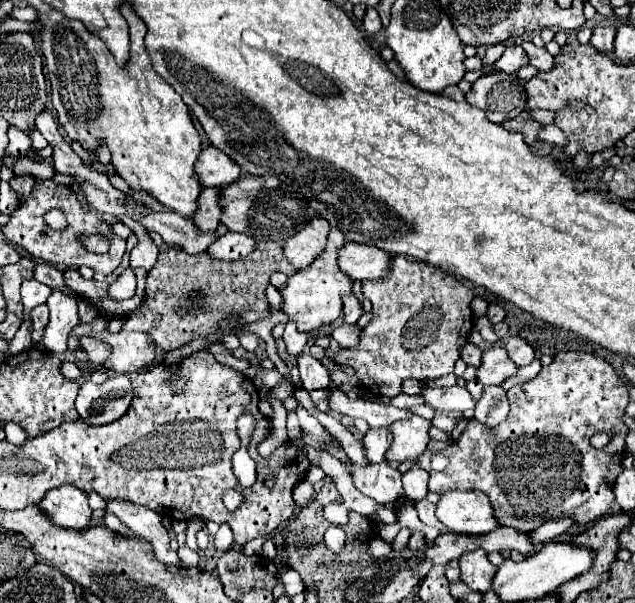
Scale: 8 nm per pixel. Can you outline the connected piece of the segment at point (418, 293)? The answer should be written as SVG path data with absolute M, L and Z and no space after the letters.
M407 256L393 258L393 268L389 278L381 280L365 280L363 282L363 294L373 304L373 318L371 322L361 330L361 342L355 348L343 348L339 356L333 360L337 364L347 364L355 370L355 376L361 380L365 390L375 396L397 396L401 394L401 384L407 378L427 378L437 380L441 376L447 376L453 372L455 362L459 360L461 348L467 344L467 336L473 328L473 312L471 312L471 300L475 294L469 286L451 280L449 276L443 276L437 272L437 268L411 260Z

